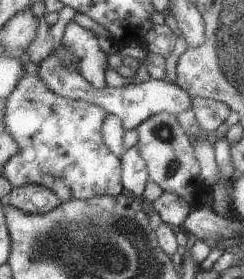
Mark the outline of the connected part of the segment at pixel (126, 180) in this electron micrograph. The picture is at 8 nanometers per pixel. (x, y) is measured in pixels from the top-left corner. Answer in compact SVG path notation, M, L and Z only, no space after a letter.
M134 146L125 149L120 160L122 163L123 187L127 191L131 191L133 196L142 198L143 191L145 191L145 183L150 179L150 175L138 147Z

